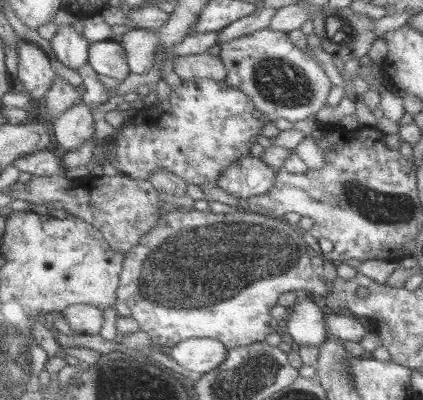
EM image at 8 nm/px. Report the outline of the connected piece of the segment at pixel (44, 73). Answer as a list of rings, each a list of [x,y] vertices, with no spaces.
[[[26,42],[18,48],[17,79],[36,102],[47,96],[57,80],[56,70],[48,57],[36,42]]]

